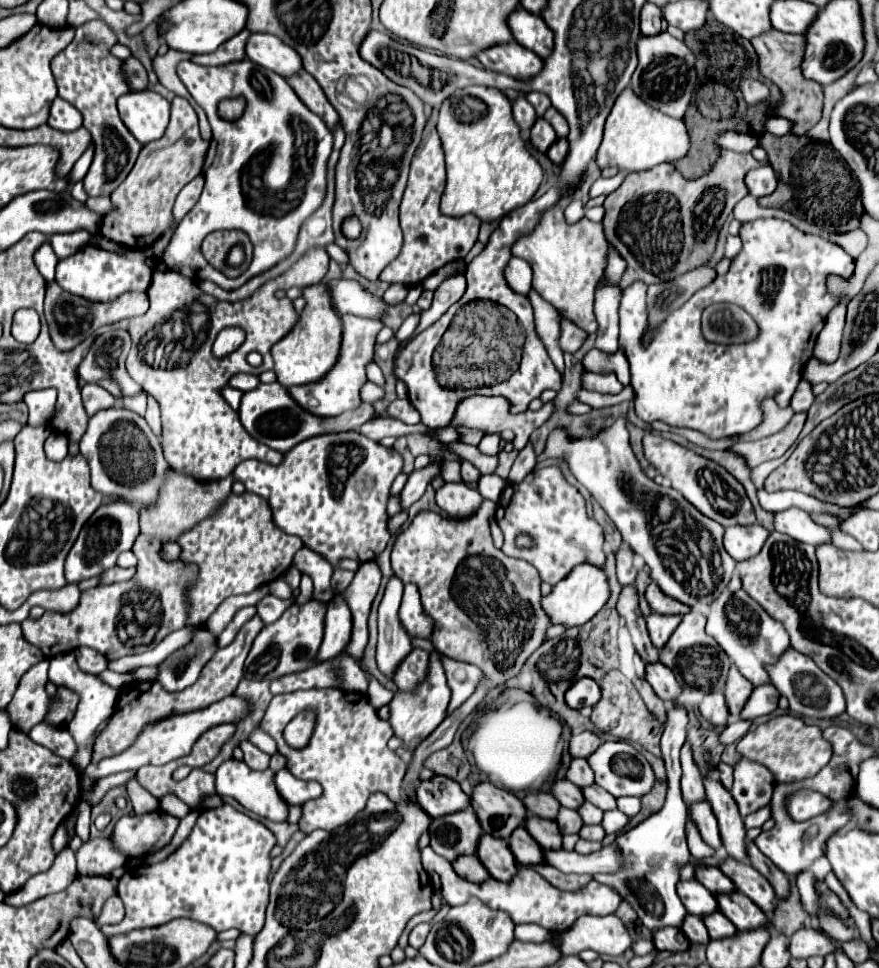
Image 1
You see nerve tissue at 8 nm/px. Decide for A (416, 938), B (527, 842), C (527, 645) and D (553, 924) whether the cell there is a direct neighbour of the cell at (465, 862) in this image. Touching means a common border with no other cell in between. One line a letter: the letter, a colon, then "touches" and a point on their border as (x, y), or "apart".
A: apart
B: apart
C: apart
D: touches (465, 878)

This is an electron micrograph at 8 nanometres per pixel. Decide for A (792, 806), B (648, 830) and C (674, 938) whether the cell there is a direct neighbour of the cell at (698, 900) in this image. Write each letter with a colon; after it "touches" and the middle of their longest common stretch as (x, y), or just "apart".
A: apart
B: touches (679, 898)
C: apart

